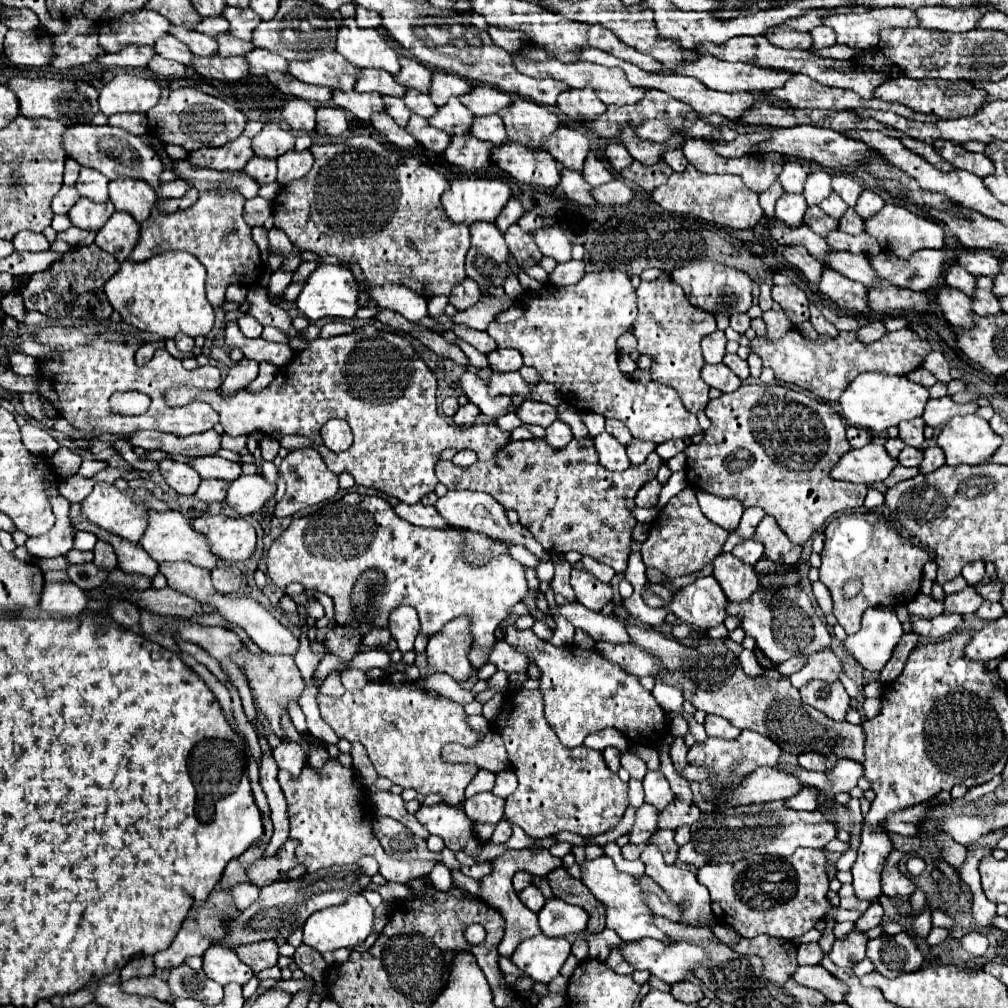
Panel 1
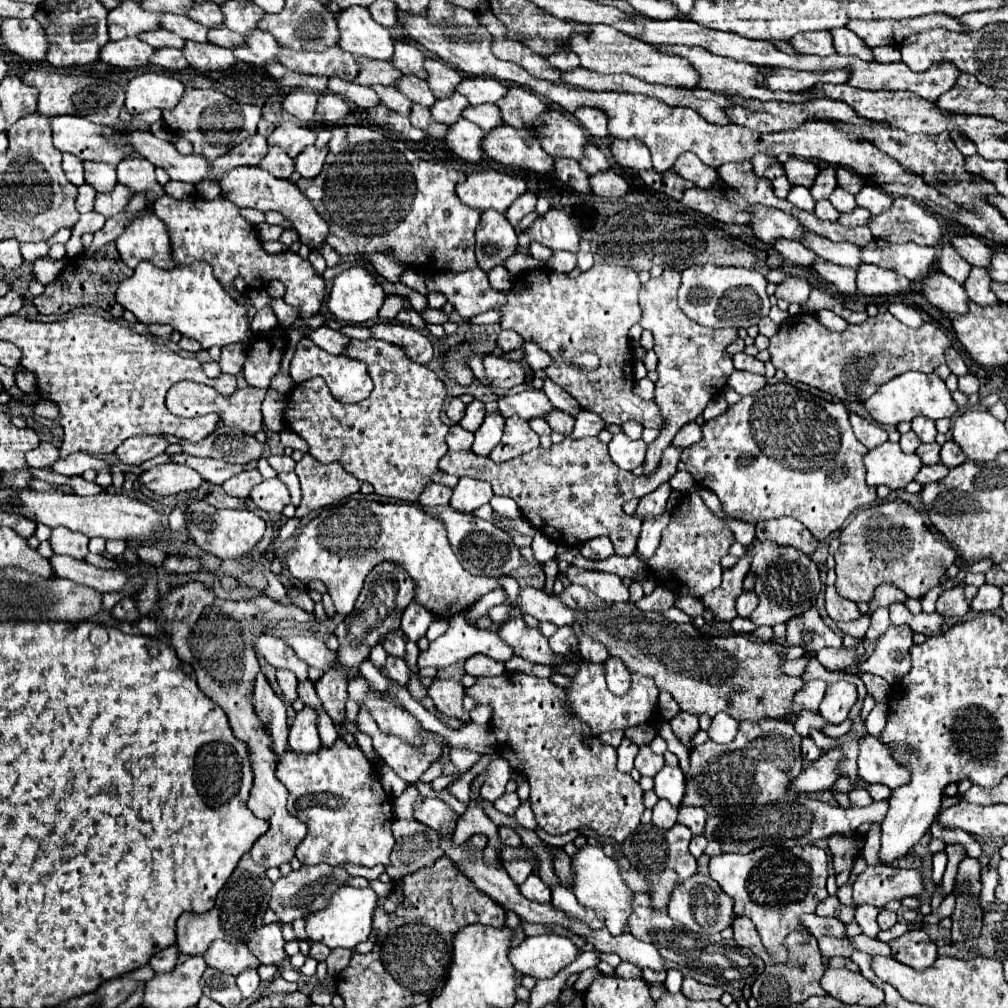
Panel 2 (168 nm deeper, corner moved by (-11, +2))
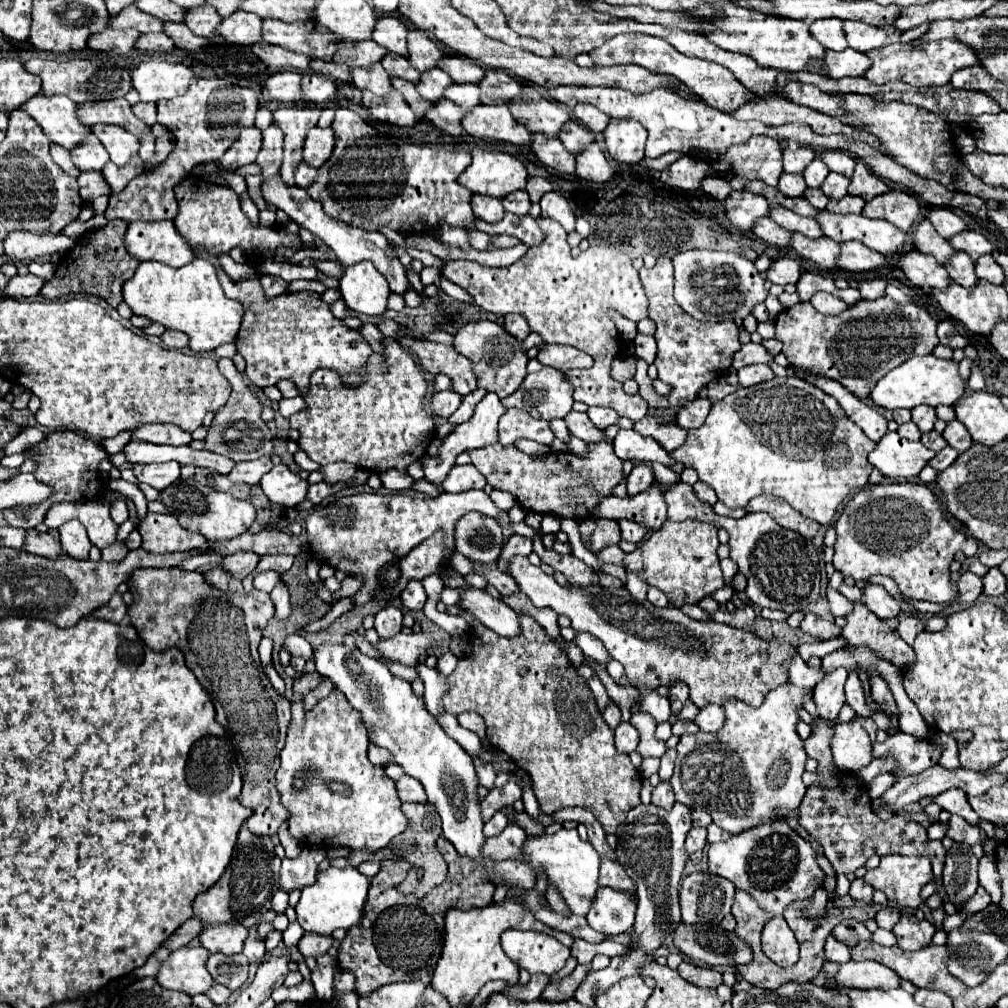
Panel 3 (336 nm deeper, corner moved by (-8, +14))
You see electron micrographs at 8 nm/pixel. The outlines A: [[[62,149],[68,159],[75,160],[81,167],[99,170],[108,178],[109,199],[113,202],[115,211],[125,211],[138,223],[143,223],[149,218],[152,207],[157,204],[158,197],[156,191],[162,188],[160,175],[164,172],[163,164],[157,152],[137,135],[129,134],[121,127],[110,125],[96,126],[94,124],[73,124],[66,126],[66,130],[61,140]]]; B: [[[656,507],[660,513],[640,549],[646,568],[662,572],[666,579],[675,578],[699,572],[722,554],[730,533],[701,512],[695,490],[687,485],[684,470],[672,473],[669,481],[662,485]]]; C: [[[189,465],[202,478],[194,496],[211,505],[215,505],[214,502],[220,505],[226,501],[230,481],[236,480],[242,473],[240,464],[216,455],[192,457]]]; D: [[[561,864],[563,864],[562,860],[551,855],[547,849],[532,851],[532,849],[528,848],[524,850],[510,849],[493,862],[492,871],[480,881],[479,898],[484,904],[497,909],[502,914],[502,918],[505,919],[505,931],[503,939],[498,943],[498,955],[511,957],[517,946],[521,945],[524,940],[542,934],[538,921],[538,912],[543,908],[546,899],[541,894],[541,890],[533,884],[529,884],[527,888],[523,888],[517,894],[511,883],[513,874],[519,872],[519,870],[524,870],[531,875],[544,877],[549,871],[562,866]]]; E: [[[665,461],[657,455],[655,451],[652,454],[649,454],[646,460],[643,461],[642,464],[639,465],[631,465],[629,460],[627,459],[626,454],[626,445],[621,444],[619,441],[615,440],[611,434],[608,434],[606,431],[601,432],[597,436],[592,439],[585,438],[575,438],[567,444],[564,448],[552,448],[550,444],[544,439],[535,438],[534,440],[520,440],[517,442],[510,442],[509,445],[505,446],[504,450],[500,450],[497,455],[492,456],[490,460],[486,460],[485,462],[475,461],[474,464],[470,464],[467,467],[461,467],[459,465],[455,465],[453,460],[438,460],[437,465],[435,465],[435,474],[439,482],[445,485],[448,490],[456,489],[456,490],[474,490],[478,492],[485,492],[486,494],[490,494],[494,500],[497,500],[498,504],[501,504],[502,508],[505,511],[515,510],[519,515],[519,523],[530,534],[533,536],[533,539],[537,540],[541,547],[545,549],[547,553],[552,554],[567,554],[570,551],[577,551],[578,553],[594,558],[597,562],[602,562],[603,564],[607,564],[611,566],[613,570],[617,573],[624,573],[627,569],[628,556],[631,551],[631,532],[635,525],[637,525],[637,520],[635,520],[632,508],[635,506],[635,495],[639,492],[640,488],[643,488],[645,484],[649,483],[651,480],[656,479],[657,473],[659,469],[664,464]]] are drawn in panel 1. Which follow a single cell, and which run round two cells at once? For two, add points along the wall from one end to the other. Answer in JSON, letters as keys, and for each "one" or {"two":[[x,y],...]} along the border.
{"A":{"two":[[110,181],[121,176],[139,178],[144,179],[156,190]]},"B":{"two":[[687,487],[675,494],[659,510]]},"C":{"two":[[202,480],[224,478],[229,481]]},"D":{"two":[[518,894],[520,901],[537,913]]},"E":{"two":[[593,438],[598,460],[605,468],[622,471],[632,465]]}}

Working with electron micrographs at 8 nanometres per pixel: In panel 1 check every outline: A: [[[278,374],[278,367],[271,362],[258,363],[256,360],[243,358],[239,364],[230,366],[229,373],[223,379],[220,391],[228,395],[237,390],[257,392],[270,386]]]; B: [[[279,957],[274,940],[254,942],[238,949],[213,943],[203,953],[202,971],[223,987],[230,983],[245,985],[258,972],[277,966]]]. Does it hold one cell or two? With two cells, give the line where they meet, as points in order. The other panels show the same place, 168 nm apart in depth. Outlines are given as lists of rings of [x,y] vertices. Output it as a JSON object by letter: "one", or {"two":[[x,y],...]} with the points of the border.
{"A":{"two":[[258,363],[257,375],[246,386],[246,389]]},"B":{"two":[[234,949],[236,955],[254,974]]}}

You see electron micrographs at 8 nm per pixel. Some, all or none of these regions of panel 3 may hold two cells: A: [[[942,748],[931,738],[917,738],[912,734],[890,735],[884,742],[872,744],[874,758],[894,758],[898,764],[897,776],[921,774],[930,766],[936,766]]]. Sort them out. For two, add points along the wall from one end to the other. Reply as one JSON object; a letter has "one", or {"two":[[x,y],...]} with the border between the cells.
{"A":"one"}

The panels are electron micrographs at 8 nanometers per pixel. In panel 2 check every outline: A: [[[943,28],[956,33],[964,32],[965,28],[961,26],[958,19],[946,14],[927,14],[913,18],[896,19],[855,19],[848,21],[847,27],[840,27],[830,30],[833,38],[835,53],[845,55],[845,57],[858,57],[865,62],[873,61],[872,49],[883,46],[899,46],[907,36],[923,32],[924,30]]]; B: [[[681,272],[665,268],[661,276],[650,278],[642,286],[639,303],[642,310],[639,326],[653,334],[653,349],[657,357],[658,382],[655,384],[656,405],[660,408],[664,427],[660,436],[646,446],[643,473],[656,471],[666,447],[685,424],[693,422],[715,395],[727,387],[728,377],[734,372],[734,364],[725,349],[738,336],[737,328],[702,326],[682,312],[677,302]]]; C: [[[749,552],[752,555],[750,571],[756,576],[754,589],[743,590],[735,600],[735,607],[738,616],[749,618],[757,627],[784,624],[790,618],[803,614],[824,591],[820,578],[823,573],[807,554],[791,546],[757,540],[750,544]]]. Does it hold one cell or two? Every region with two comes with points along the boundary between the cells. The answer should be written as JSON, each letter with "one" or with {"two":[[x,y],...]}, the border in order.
{"A":{"two":[[846,27],[853,31],[871,49]]},"B":"one","C":{"two":[[753,591],[757,596],[758,603],[749,617]]}}

